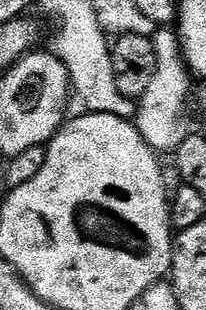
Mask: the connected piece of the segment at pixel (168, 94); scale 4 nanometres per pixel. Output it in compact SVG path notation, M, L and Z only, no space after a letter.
M175 32L156 35L154 33L151 40L155 55L155 67L145 92L139 97L139 100L144 103L144 111L136 108L134 126L140 132L144 143L153 151L157 153L168 151L170 153L188 134L188 128L184 125L183 109L190 77L180 52L179 36Z

